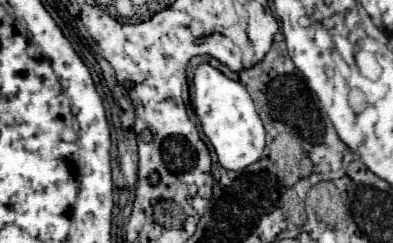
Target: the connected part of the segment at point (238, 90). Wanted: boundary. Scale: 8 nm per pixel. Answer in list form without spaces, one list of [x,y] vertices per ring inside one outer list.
[[[208,63],[198,65],[194,73],[194,111],[202,123],[204,135],[210,139],[218,163],[230,171],[242,171],[260,159],[264,151],[264,125],[256,113],[256,107],[248,91],[238,83],[222,75]]]

